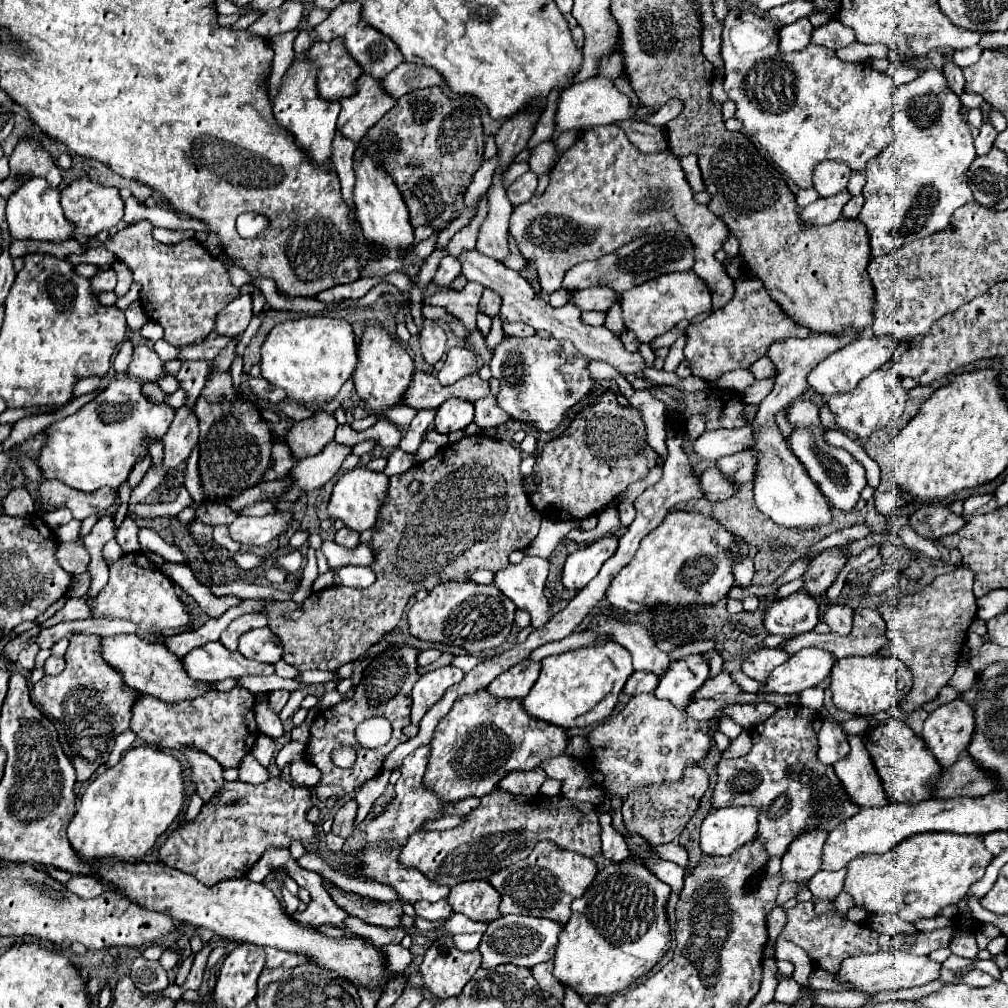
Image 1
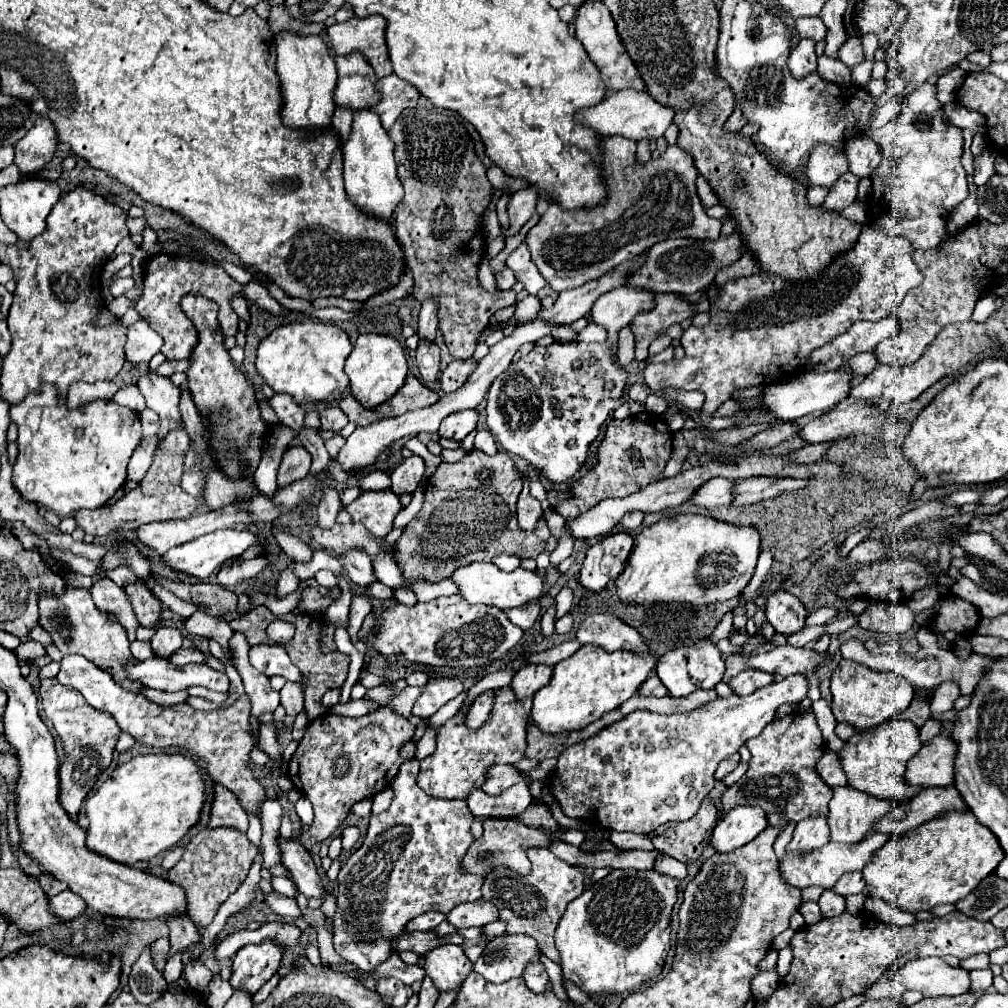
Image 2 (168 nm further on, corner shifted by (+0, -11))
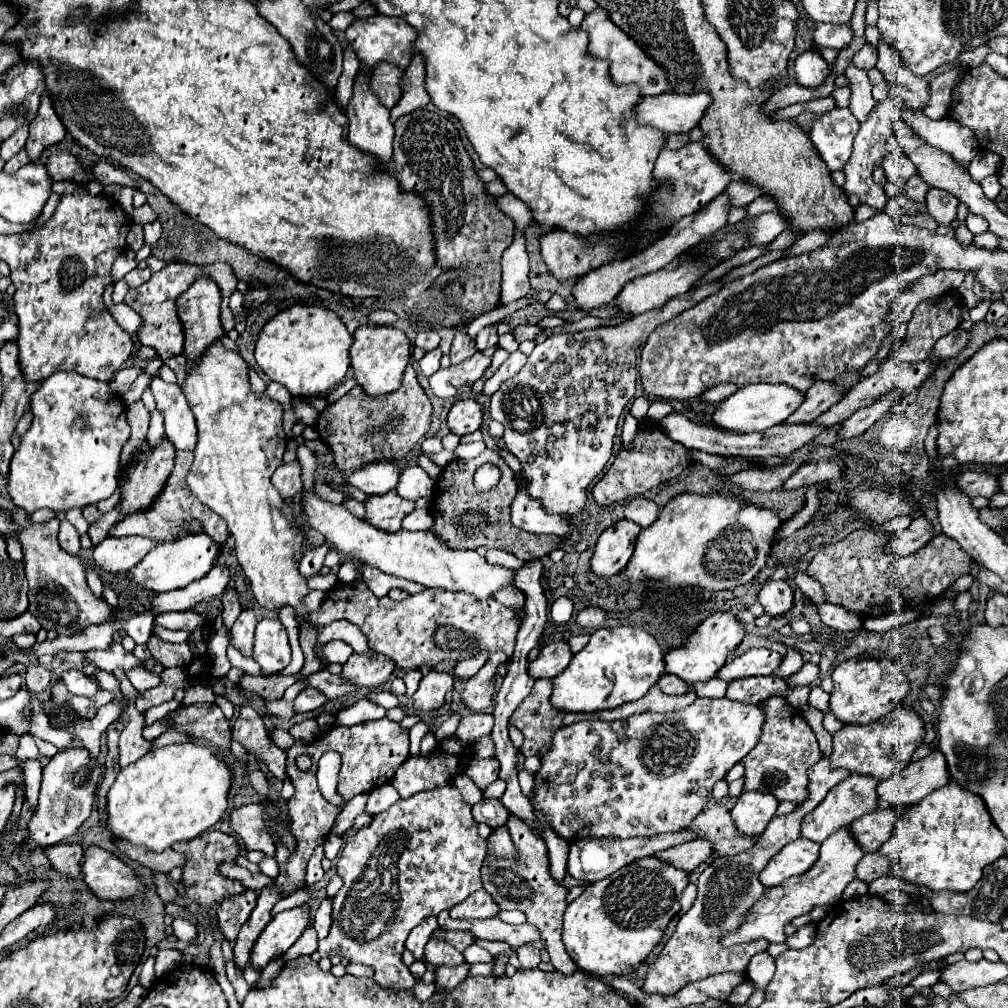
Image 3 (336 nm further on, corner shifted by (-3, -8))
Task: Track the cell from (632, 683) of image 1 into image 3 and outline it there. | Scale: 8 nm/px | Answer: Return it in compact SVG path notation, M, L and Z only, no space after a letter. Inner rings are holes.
M663 675L657 681L657 687L667 695L683 695L689 691L689 687L679 677L673 677L673 675Z

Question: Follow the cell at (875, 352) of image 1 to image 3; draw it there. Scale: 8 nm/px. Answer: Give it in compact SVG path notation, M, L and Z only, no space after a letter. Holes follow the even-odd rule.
M755 383L741 387L737 393L733 393L729 399L725 399L717 411L713 413L713 423L721 429L737 431L737 433L751 433L751 431L765 431L773 425L783 423L793 409L797 409L805 401L805 393L797 393L795 387L785 383Z

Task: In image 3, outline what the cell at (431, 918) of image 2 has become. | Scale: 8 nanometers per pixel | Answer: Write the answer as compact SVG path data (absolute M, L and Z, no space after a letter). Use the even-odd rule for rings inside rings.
M429 915L421 925L417 925L411 933L409 933L409 937L407 937L407 949L415 955L415 959L423 959L423 949L425 949L425 943L429 941L429 937L431 937L431 933L435 931L439 927L439 923L437 923L437 917L435 915Z

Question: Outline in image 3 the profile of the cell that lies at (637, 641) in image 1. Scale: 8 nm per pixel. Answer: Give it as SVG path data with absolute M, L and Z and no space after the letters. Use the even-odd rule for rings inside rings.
M589 607L589 609L579 611L577 625L581 629L585 629L585 631L587 629L597 629L597 627L601 627L605 623L605 617L607 617L605 609L601 609L601 607Z

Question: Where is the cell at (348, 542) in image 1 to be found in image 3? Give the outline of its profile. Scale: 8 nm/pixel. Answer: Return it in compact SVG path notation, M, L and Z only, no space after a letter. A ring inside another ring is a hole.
M361 565L359 567L359 575L361 579L367 583L367 587L377 595L377 597L383 597L387 595L391 589L405 589L407 593L419 593L423 591L425 587L423 585L417 585L413 581L407 581L407 579L399 579L399 577L393 577L393 575L387 575L387 573L381 573L381 569L375 569L375 567L369 567L369 565Z

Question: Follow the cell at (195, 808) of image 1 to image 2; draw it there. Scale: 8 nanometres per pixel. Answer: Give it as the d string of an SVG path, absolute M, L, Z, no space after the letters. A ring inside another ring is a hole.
M185 846L175 847L166 853L162 861L164 870L169 871L179 862L184 852L184 848Z

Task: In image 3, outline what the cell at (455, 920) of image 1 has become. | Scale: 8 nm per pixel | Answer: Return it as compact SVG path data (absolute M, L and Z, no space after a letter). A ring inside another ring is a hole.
M501 911L497 917L499 917L501 921L505 921L505 923L511 923L511 925L521 925L521 923L525 923L525 915L523 915L521 911Z

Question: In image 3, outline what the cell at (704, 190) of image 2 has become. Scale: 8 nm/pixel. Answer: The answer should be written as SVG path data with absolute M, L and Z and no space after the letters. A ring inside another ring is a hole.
M735 179L725 187L725 191L727 191L727 195L729 195L731 205L737 205L737 207L751 203L751 201L757 199L759 193L761 193L757 187L751 187L751 185L747 185L747 183L743 183L743 181L735 181Z

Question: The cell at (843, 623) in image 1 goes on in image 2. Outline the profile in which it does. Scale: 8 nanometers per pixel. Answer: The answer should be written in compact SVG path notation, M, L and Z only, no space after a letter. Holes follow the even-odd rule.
M924 626L920 628L920 650L914 652L914 654L906 654L896 642L892 644L884 644L884 646L878 646L876 652L868 652L864 648L862 642L846 642L842 644L840 648L842 656L848 658L848 660L854 660L854 662L860 662L868 668L874 668L874 670L888 670L888 672L896 672L900 676L904 676L914 688L926 688L926 690L932 690L936 686L940 686L942 682L946 680L956 680L960 684L960 692L962 694L972 694L978 680L982 678L984 670L994 662L992 658L988 656L982 656L982 654L972 654L970 660L960 660L958 656L954 656L952 652L944 650L944 648L938 648L938 642L936 642L936 636L934 636L934 630ZM924 636L924 638L922 638Z

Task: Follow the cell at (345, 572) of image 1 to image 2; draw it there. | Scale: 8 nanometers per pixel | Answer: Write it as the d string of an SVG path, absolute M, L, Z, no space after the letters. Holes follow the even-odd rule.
M376 582L376 584L368 586L366 594L372 596L374 600L390 600L390 598L394 598L394 590L388 588L388 586L384 586L382 582Z

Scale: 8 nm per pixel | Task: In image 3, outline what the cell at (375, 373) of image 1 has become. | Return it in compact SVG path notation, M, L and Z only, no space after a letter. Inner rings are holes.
M363 325L363 327L357 327L353 339L355 339L353 347L349 349L351 367L355 373L355 381L363 387L363 391L371 397L377 397L401 387L401 377L411 359L411 343L407 335L395 327Z

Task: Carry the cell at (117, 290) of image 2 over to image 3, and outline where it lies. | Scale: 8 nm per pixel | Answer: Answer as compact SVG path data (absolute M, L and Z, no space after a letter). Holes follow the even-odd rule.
M133 269L125 275L125 281L129 287L135 289L135 287L141 287L145 281L149 281L149 277L151 277L149 269Z

